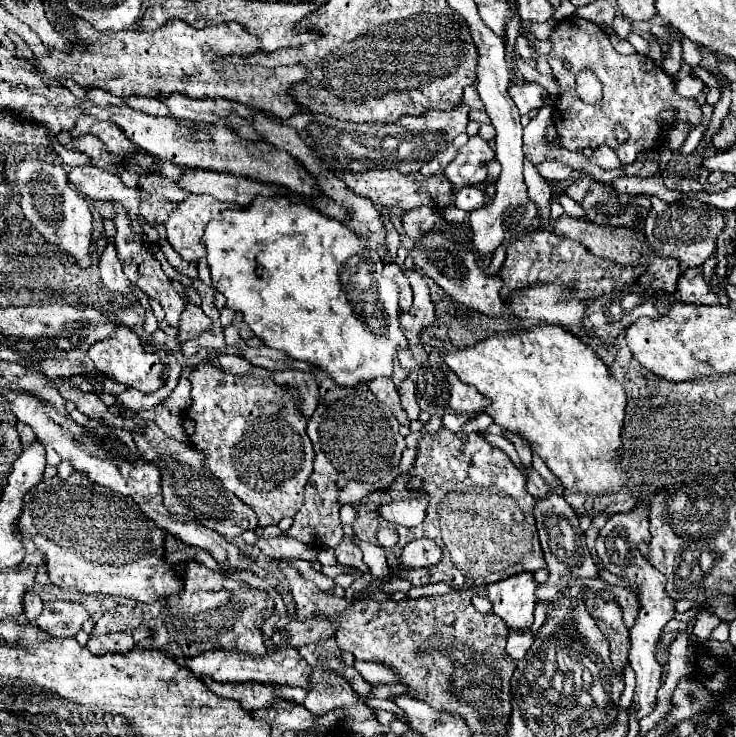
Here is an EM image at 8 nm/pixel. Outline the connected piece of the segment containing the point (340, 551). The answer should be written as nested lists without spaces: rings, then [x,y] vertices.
[[[343,537],[343,541],[335,549],[335,557],[337,557],[339,565],[349,565],[349,567],[355,567],[355,569],[359,569],[363,573],[369,573],[369,567],[363,563],[361,549],[347,537]]]

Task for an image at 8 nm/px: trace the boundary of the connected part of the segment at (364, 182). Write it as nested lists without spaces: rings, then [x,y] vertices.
[[[367,169],[359,173],[339,173],[335,175],[355,193],[361,197],[371,199],[375,205],[383,209],[401,209],[401,211],[411,211],[421,205],[427,205],[435,211],[445,209],[453,201],[453,185],[443,173],[437,173],[433,177],[423,177],[421,173],[411,173],[411,175],[401,175],[395,169]]]

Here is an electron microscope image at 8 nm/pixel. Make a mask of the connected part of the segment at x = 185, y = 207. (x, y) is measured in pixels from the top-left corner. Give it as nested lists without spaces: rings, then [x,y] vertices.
[[[189,195],[185,201],[181,201],[177,205],[177,209],[169,215],[165,229],[167,229],[167,241],[171,243],[171,247],[189,263],[197,263],[203,255],[205,255],[205,241],[203,241],[203,231],[207,227],[207,223],[212,219],[220,219],[221,213],[227,209],[243,209],[241,205],[233,205],[233,203],[222,202],[213,199],[211,195]]]

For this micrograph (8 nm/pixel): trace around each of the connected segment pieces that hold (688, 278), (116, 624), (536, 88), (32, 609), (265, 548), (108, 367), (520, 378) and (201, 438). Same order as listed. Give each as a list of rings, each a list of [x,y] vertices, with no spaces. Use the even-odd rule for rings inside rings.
[[[703,267],[683,269],[673,297],[675,297],[675,301],[683,301],[683,303],[719,305],[719,297],[711,291],[709,281],[703,277]]]
[[[135,601],[117,603],[95,623],[91,637],[119,633],[119,631],[133,631],[141,621],[143,621],[143,611]]]
[[[515,83],[515,85],[509,87],[509,95],[511,95],[511,99],[517,105],[517,109],[523,115],[529,113],[531,109],[541,107],[543,93],[545,93],[545,89],[541,85],[537,85],[537,83],[531,83],[531,85],[519,85],[519,83]]]
[[[27,591],[25,593],[25,615],[29,621],[35,621],[35,617],[39,617],[43,609],[43,601],[35,591]]]
[[[259,537],[257,543],[259,551],[271,559],[303,559],[303,561],[315,561],[317,551],[311,545],[303,545],[297,539],[291,537],[277,537],[277,539],[265,539]]]
[[[121,323],[115,327],[115,333],[101,339],[101,341],[95,341],[91,347],[89,347],[89,357],[93,359],[97,371],[105,371],[105,373],[113,373],[115,375],[115,381],[117,383],[123,383],[127,387],[133,387],[133,389],[139,389],[139,391],[155,391],[163,385],[163,381],[159,379],[161,371],[163,371],[163,361],[159,355],[149,355],[143,351],[141,347],[141,341],[139,337],[123,327]]]
[[[537,325],[523,333],[493,335],[475,347],[449,351],[443,359],[463,383],[491,399],[491,407],[485,413],[495,425],[521,435],[531,451],[545,461],[563,489],[571,493],[611,495],[627,485],[627,471],[617,463],[625,421],[625,391],[595,351],[583,345],[573,333],[559,325]]]
[[[201,359],[189,373],[191,405],[183,413],[183,427],[205,459],[203,465],[221,481],[221,485],[239,497],[257,513],[259,527],[277,525],[283,517],[295,517],[303,503],[303,489],[313,473],[313,445],[305,433],[307,419],[297,411],[295,389],[279,387],[273,379],[257,379],[251,375],[239,377],[215,369],[209,359]]]

